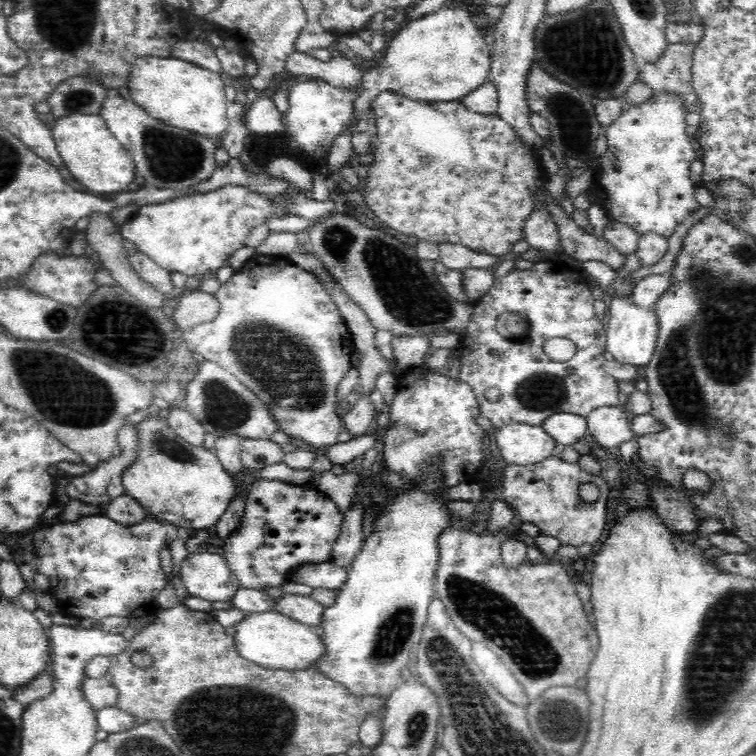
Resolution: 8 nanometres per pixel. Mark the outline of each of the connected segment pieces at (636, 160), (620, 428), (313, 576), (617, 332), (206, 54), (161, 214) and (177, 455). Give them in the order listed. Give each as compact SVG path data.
M658 91L654 96L650 97L649 100L646 100L644 104L626 108L622 114L610 124L610 126L607 126L605 129L605 136L607 138L608 148L606 152L598 158L599 168L602 170L602 174L600 174L599 178L600 190L598 190L596 200L607 212L610 221L628 224L634 227L634 231L640 234L654 231L668 238L674 232L674 229L679 225L681 220L684 220L684 218L691 215L694 210L700 207L699 202L695 197L695 178L690 173L692 163L696 161L696 152L693 151L694 146L692 146L690 136L686 134L686 114L687 112L686 109L684 109L684 102L680 96L671 94L670 91Z
M598 407L585 417L588 432L604 449L619 447L634 438L628 412L620 407Z
M332 562L322 564L306 564L295 575L294 581L312 588L340 590L347 579L347 568L334 565Z
M614 296L610 304L610 320L607 337L607 351L612 354L614 361L624 365L632 365L636 368L647 366L655 354L656 340L659 339L660 316L650 308L640 308L635 301L628 296Z
M180 40L174 45L172 56L196 64L205 70L223 72L214 48L204 42Z
M226 184L226 186L220 186L220 188L204 192L204 194L201 192L186 194L186 196L178 196L178 198L172 198L166 202L138 207L130 219L119 225L119 230L124 239L134 242L138 251L148 255L160 266L174 273L194 276L200 273L216 272L218 268L228 264L228 258L232 253L245 246L249 230L259 224L264 224L273 214L276 216L290 215L283 206L273 204L264 195L244 186Z
M151 409L148 416L134 425L137 428L138 458L122 472L122 484L126 494L133 496L150 514L170 524L192 528L195 531L206 530L216 524L216 521L228 508L230 500L236 494L236 479L226 471L217 454L204 446L194 446L183 440L168 425L167 418L160 417L160 411Z

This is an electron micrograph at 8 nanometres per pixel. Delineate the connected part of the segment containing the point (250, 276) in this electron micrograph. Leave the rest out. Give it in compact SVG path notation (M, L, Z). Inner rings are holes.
M256 252L239 269L234 271L234 274L214 294L214 297L221 306L216 319L209 323L196 324L193 328L184 330L185 346L190 350L194 350L197 357L218 364L224 371L235 376L248 390L252 391L268 407L273 420L284 434L288 434L292 438L300 438L300 440L314 447L329 447L334 443L338 443L337 437L341 433L340 430L342 430L342 418L336 413L336 388L350 370L353 364L353 362L350 362L350 356L356 354L356 348L343 316L340 315L333 297L326 292L322 282L313 273L296 266L293 262L289 262L284 256Z

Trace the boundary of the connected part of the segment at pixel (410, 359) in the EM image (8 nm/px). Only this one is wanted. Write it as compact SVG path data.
M398 336L392 338L394 363L398 368L408 368L412 364L423 364L428 350L432 348L430 336Z

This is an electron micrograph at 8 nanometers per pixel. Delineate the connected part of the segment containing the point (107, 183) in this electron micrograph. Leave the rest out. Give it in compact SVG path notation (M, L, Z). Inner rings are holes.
M74 112L70 116L54 120L51 129L58 152L63 158L64 166L72 176L88 187L90 192L110 194L122 193L128 184L136 178L136 167L132 155L122 146L122 143L105 126L104 119L99 114Z

